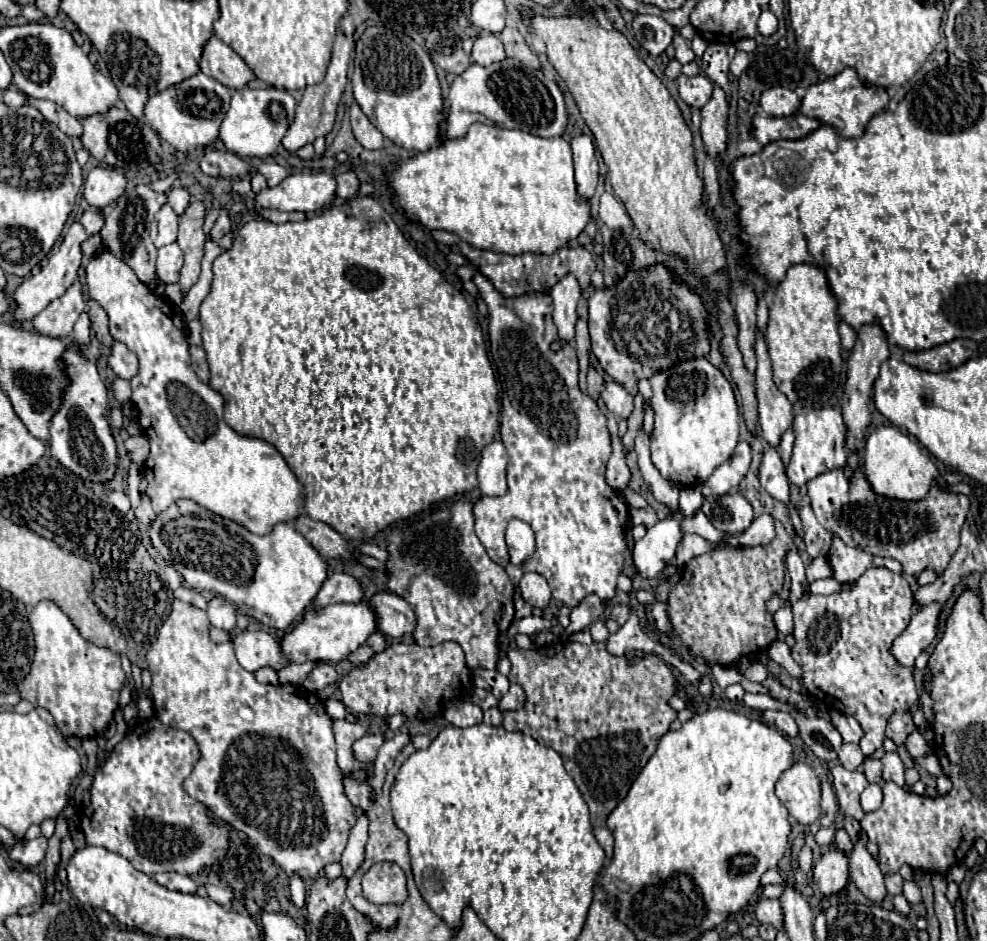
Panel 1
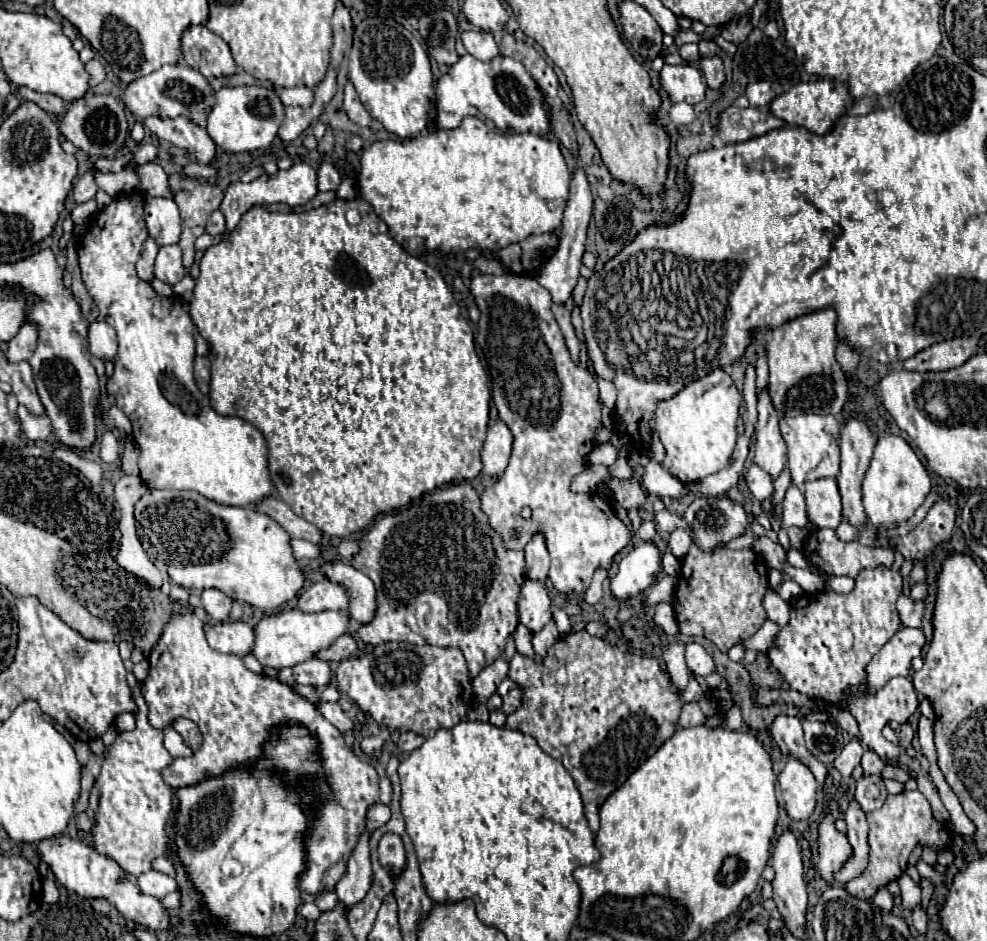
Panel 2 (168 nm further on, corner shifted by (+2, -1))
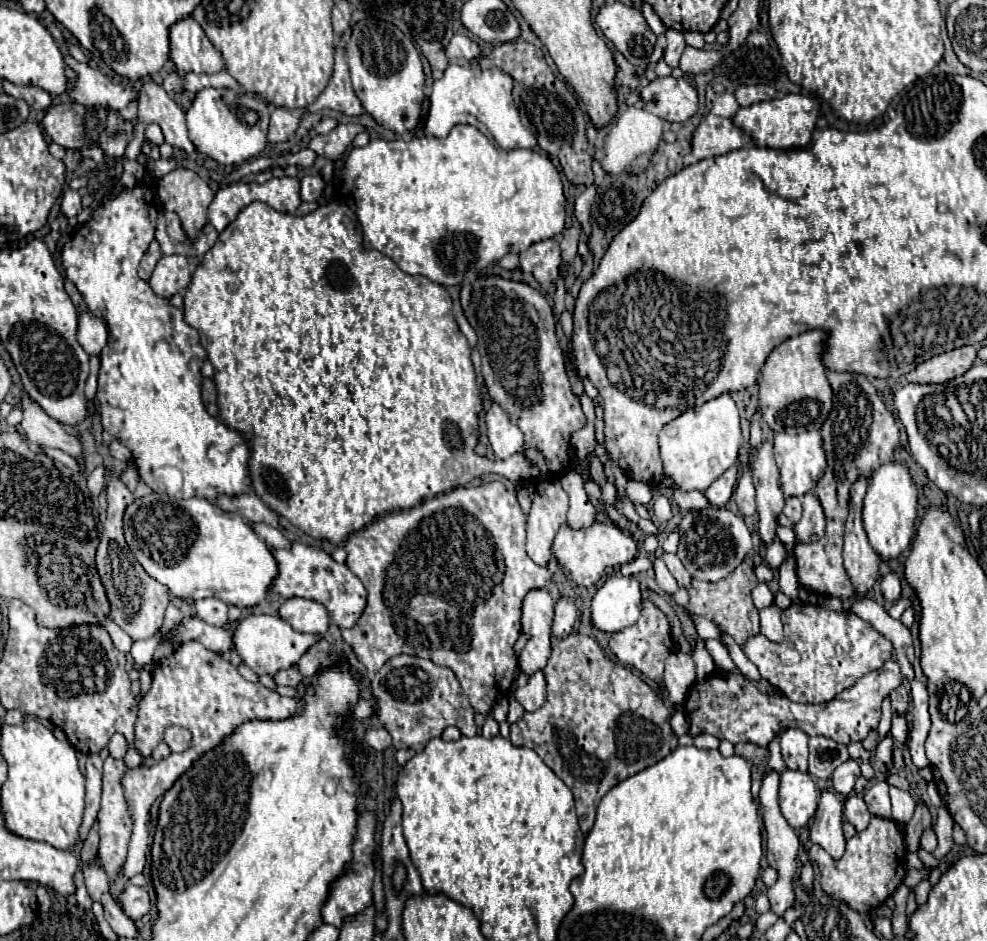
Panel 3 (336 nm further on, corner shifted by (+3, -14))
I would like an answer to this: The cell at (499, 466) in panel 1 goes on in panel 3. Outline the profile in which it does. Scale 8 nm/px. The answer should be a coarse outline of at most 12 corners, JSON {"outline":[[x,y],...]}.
{"outline":[[493,402],[485,414],[495,458],[523,450],[523,432]]}

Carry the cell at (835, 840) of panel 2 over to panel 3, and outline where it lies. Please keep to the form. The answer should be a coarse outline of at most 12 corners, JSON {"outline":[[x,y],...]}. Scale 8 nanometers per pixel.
{"outline":[[819,792],[811,842],[833,858],[845,852],[843,802]]}

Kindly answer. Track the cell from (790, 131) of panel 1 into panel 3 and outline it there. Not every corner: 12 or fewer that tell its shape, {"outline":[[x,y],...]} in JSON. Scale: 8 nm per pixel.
{"outline":[[707,114],[693,132],[697,160],[743,148],[749,136]]}

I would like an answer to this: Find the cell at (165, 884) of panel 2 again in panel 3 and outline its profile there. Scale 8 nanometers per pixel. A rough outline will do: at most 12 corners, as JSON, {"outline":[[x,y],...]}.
{"outline":[[125,886],[119,894],[121,910],[139,920],[151,908],[145,888]]}

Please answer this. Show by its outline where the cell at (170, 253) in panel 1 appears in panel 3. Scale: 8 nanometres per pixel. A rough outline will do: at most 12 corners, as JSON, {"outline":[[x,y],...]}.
{"outline":[[163,256],[149,284],[161,298],[185,290],[187,256]]}

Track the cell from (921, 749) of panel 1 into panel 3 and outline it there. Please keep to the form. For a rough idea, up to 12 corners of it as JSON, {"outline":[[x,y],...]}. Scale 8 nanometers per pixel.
{"outline":[[893,714],[891,734],[897,746],[905,746],[907,720]]}

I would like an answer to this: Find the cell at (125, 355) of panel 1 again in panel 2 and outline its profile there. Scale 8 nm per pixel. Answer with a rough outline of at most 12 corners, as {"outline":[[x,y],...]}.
{"outline":[[104,321],[90,323],[88,349],[114,363],[116,331]]}

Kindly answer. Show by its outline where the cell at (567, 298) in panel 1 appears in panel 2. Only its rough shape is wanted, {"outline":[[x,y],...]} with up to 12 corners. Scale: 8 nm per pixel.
{"outline":[[586,169],[572,173],[560,247],[538,283],[566,305],[580,277],[592,191]]}

